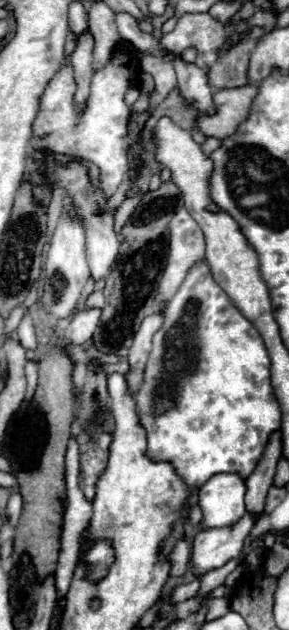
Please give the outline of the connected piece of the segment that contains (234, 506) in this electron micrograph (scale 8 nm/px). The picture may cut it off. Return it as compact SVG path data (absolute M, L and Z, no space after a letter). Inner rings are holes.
M216 474L198 492L202 510L200 528L224 528L236 524L244 514L246 484L238 474Z

